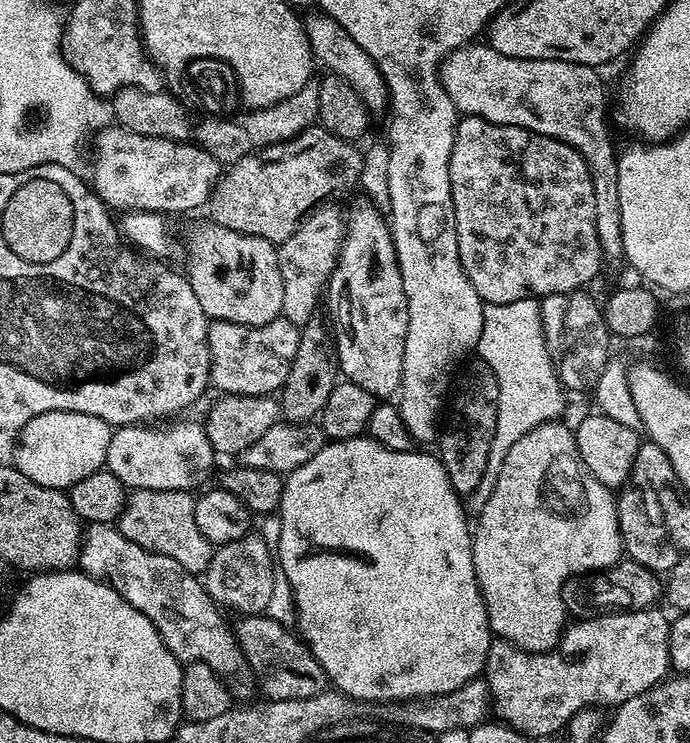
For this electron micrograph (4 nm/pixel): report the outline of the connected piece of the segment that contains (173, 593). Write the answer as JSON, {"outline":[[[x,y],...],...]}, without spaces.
{"outline":[[[88,524],[82,532],[78,568],[79,571],[88,573],[95,580],[109,584],[122,598],[126,598],[126,602],[130,602],[130,606],[134,606],[134,610],[146,614],[146,618],[154,622],[162,642],[180,661],[189,664],[206,662],[210,670],[214,670],[223,678],[225,684],[228,685],[229,692],[237,701],[247,701],[249,699],[247,696],[252,691],[254,693],[257,691],[256,677],[252,675],[250,666],[242,654],[233,625],[224,621],[223,614],[225,613],[221,611],[216,601],[212,600],[203,583],[180,566],[174,558],[142,549],[137,543],[130,542],[130,539],[124,537],[119,527],[111,524]]]}

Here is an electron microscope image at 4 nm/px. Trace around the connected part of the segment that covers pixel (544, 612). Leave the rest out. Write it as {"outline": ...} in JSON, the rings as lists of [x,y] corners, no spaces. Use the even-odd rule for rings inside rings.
{"outline":[[[551,420],[534,430],[530,434],[522,434],[514,446],[510,446],[510,454],[502,462],[502,470],[498,472],[498,482],[494,482],[487,493],[488,501],[480,508],[480,517],[474,520],[474,531],[472,532],[472,561],[476,571],[476,581],[480,587],[480,593],[484,599],[484,605],[488,611],[488,626],[501,640],[508,640],[515,648],[521,648],[527,652],[550,652],[555,648],[560,637],[564,635],[566,619],[564,620],[564,596],[560,591],[564,583],[571,576],[579,572],[596,574],[601,570],[612,568],[625,555],[624,543],[618,526],[618,514],[616,513],[616,496],[613,489],[608,488],[582,462],[582,454],[578,454],[576,445],[576,434],[571,427],[567,428],[560,420]]]}

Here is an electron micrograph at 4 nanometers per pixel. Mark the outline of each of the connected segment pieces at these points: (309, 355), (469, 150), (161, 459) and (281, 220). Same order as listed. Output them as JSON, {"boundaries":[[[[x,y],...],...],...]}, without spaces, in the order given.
{"boundaries":[[[[313,318],[301,327],[298,351],[287,382],[280,391],[281,417],[287,423],[311,423],[324,408],[326,398],[340,380],[335,337],[331,329],[319,320]]],[[[464,116],[457,123],[454,150],[450,154],[450,194],[454,198],[454,222],[458,234],[458,254],[474,290],[478,290],[485,305],[505,304],[519,300],[543,298],[548,295],[571,294],[587,289],[588,283],[600,272],[605,263],[598,242],[598,222],[594,216],[594,182],[582,154],[566,142],[531,132],[518,126],[502,126],[486,122],[480,116]]],[[[196,422],[196,424],[172,424],[168,429],[156,428],[160,426],[141,426],[138,424],[125,424],[117,427],[113,431],[112,437],[110,438],[110,446],[106,446],[106,458],[104,459],[104,468],[110,474],[114,474],[114,478],[118,478],[118,482],[122,482],[125,489],[135,490],[140,489],[142,491],[184,491],[194,489],[195,484],[200,484],[208,476],[208,471],[212,468],[212,463],[218,460],[218,454],[210,446],[210,438],[206,438],[206,430],[204,429],[203,423]]],[[[313,126],[293,140],[264,148],[261,152],[251,152],[231,165],[217,180],[206,205],[207,211],[212,211],[211,223],[226,226],[226,230],[238,230],[238,234],[266,238],[272,244],[280,245],[286,238],[290,238],[290,234],[294,234],[300,221],[313,208],[323,205],[331,197],[328,195],[332,191],[340,192],[359,182],[364,172],[364,156],[356,146],[342,137],[336,137],[324,127]]]]}

